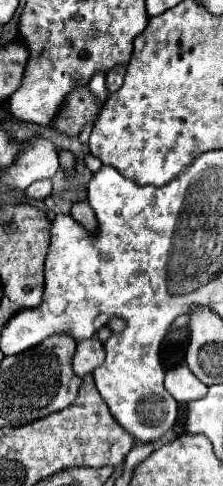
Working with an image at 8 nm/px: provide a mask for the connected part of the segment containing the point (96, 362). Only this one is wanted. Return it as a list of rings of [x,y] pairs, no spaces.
[[[89,337],[85,341],[77,343],[77,351],[73,357],[73,371],[83,377],[91,371],[95,371],[105,359],[105,349],[103,343],[97,337]]]

